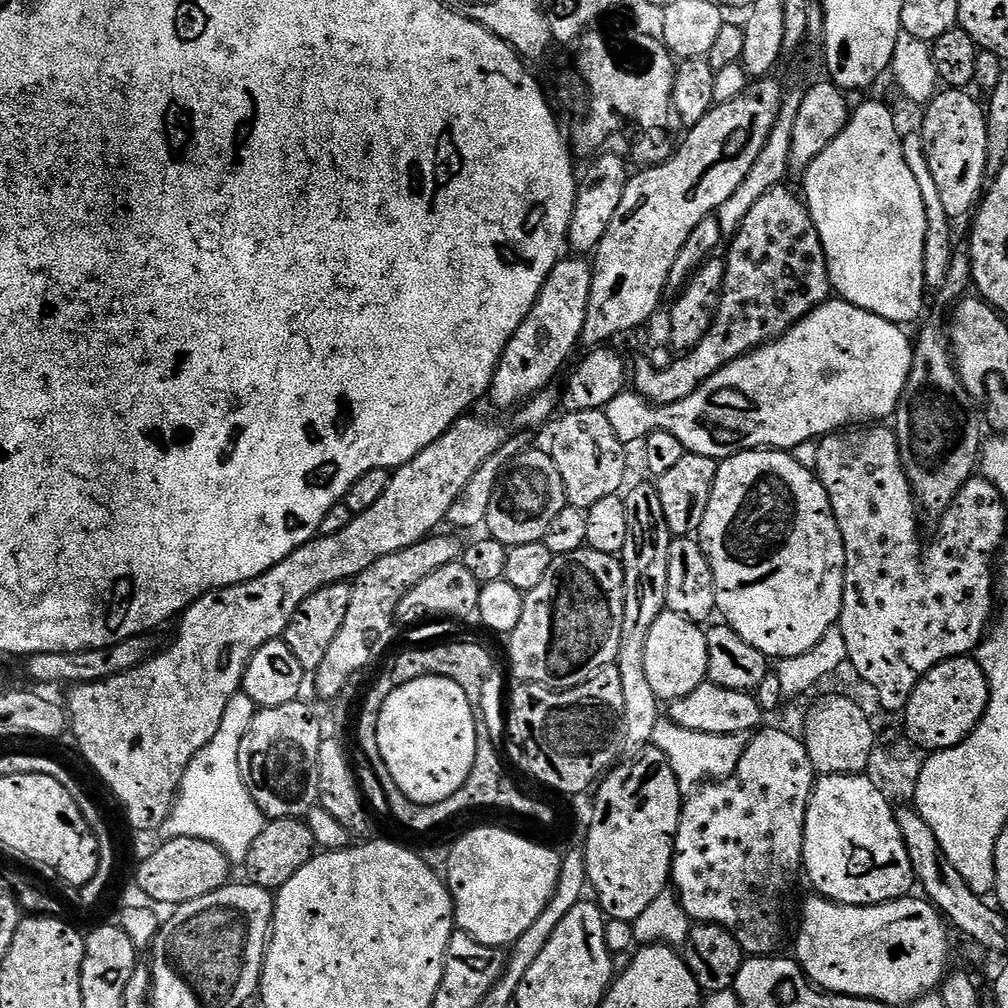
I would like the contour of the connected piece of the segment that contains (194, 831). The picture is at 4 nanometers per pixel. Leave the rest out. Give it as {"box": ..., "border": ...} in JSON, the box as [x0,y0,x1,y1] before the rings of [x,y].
{"box":[163,694,266,862],"border":[[[238,694],[230,698],[226,706],[226,714],[222,714],[221,735],[212,739],[210,753],[212,752],[212,768],[204,768],[196,780],[196,788],[191,782],[180,785],[178,799],[175,801],[172,815],[164,823],[163,831],[172,836],[185,836],[198,838],[218,846],[229,861],[243,862],[248,856],[250,846],[254,846],[254,838],[262,834],[266,823],[263,808],[256,802],[256,797],[248,792],[248,786],[243,775],[236,773],[236,756],[242,752],[242,744],[227,732],[247,733],[254,724],[254,705],[252,699],[246,695]]]}

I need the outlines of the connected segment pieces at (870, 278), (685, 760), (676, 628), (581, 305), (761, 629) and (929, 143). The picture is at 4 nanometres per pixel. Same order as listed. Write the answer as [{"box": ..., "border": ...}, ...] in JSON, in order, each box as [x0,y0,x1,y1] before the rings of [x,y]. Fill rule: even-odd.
[{"box":[802,100,928,326],"border":[[[868,100],[865,104],[855,105],[854,111],[849,115],[848,125],[814,158],[807,172],[803,173],[804,192],[802,199],[808,205],[808,216],[814,222],[818,230],[818,238],[822,242],[824,257],[828,260],[828,277],[832,283],[832,291],[839,299],[847,304],[858,306],[870,314],[878,314],[878,318],[886,318],[891,324],[909,326],[924,312],[924,288],[926,289],[926,277],[924,275],[924,243],[928,237],[928,219],[926,218],[926,206],[922,198],[922,186],[918,186],[918,178],[910,171],[910,166],[906,166],[904,157],[904,142],[902,132],[896,129],[896,120],[892,117],[892,112],[884,104],[879,104],[876,100]]]},{"box":[651,718,749,786],"border":[[[661,718],[658,726],[654,726],[651,743],[666,754],[676,779],[681,785],[699,786],[705,782],[715,782],[731,776],[742,754],[748,749],[749,739],[749,733],[746,732],[725,736],[702,734],[694,730],[686,730],[670,718]]]},{"box":[646,616,708,702],"border":[[[660,616],[646,638],[646,679],[657,700],[671,702],[690,694],[708,675],[708,637],[699,623],[685,616]]]},{"box":[490,259,592,409],"border":[[[560,259],[554,270],[550,270],[530,314],[522,322],[522,326],[518,326],[500,356],[500,365],[492,376],[490,389],[490,397],[500,408],[515,409],[537,392],[545,391],[551,385],[548,383],[555,378],[556,371],[567,362],[572,346],[581,343],[580,335],[590,302],[592,266],[587,259],[568,259]]]},{"box":[698,450,846,661],"border":[[[753,450],[739,452],[737,456],[719,461],[710,502],[706,506],[706,514],[698,529],[698,543],[704,549],[706,558],[710,562],[717,593],[732,592],[728,596],[728,608],[732,611],[733,616],[733,620],[730,620],[731,628],[746,642],[750,642],[750,646],[754,646],[754,650],[758,650],[769,658],[775,658],[777,661],[789,660],[795,656],[806,654],[806,650],[810,650],[818,642],[822,642],[822,638],[827,632],[837,627],[837,620],[842,610],[843,576],[846,566],[846,550],[842,542],[842,534],[838,530],[838,522],[834,518],[834,510],[830,506],[830,498],[815,471],[809,465],[807,468],[806,465],[799,464],[792,456],[795,455],[784,450]],[[764,584],[768,584],[768,608],[764,608]]]},{"box":[922,87,988,218],"border":[[[945,87],[928,101],[922,116],[928,120],[924,153],[942,206],[950,218],[964,216],[968,211],[969,215],[977,207],[988,171],[988,117],[985,105],[979,104],[968,90]]]}]

